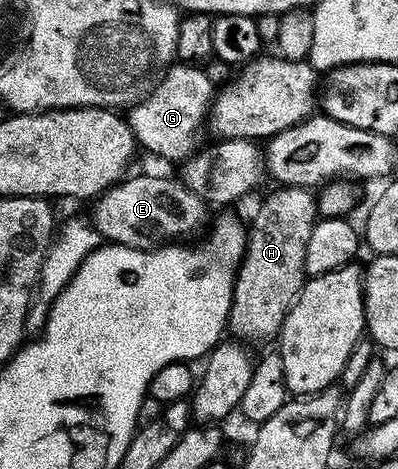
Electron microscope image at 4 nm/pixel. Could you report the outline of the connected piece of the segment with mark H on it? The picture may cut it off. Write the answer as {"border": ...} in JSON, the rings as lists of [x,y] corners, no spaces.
{"border":[[[279,185],[278,190],[274,190],[262,203],[258,206],[258,211],[254,214],[254,219],[248,222],[248,233],[246,235],[246,255],[242,258],[241,264],[238,266],[237,274],[233,275],[232,282],[234,282],[234,287],[229,291],[232,296],[232,304],[230,305],[230,320],[228,323],[228,330],[239,343],[251,344],[250,342],[266,342],[269,338],[277,339],[282,332],[282,325],[284,320],[288,316],[288,312],[294,307],[294,302],[300,296],[302,291],[302,285],[306,282],[308,277],[306,269],[304,268],[304,251],[308,248],[308,236],[312,236],[312,228],[315,222],[318,221],[320,215],[318,212],[318,200],[313,189],[304,186],[284,186]]]}

